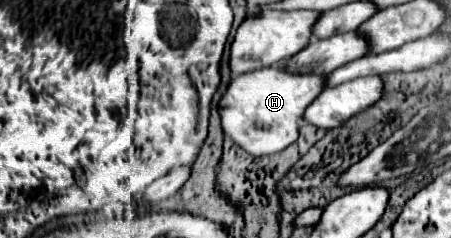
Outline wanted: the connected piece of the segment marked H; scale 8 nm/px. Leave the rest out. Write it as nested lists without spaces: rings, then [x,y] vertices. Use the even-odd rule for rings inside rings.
[[[284,63],[234,77],[220,99],[224,133],[254,157],[280,153],[292,145],[298,139],[302,113],[326,89],[326,75],[294,75]]]

